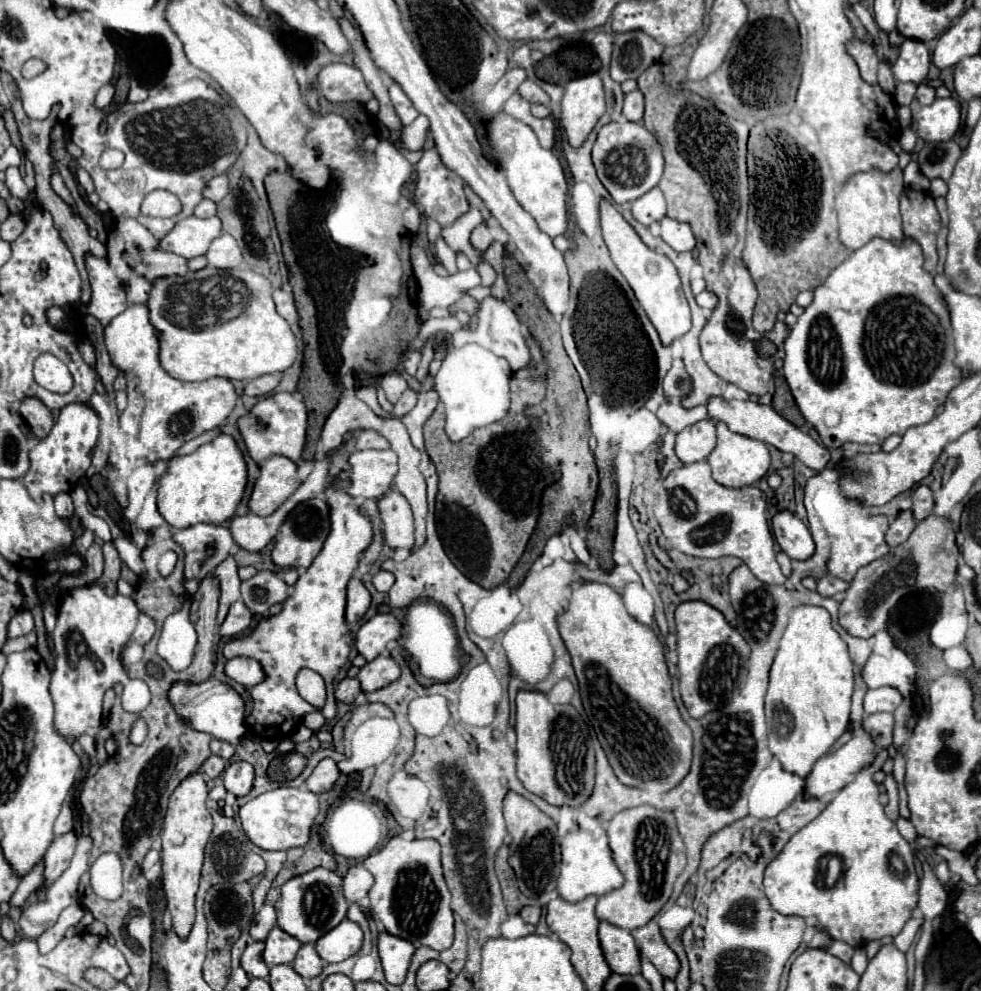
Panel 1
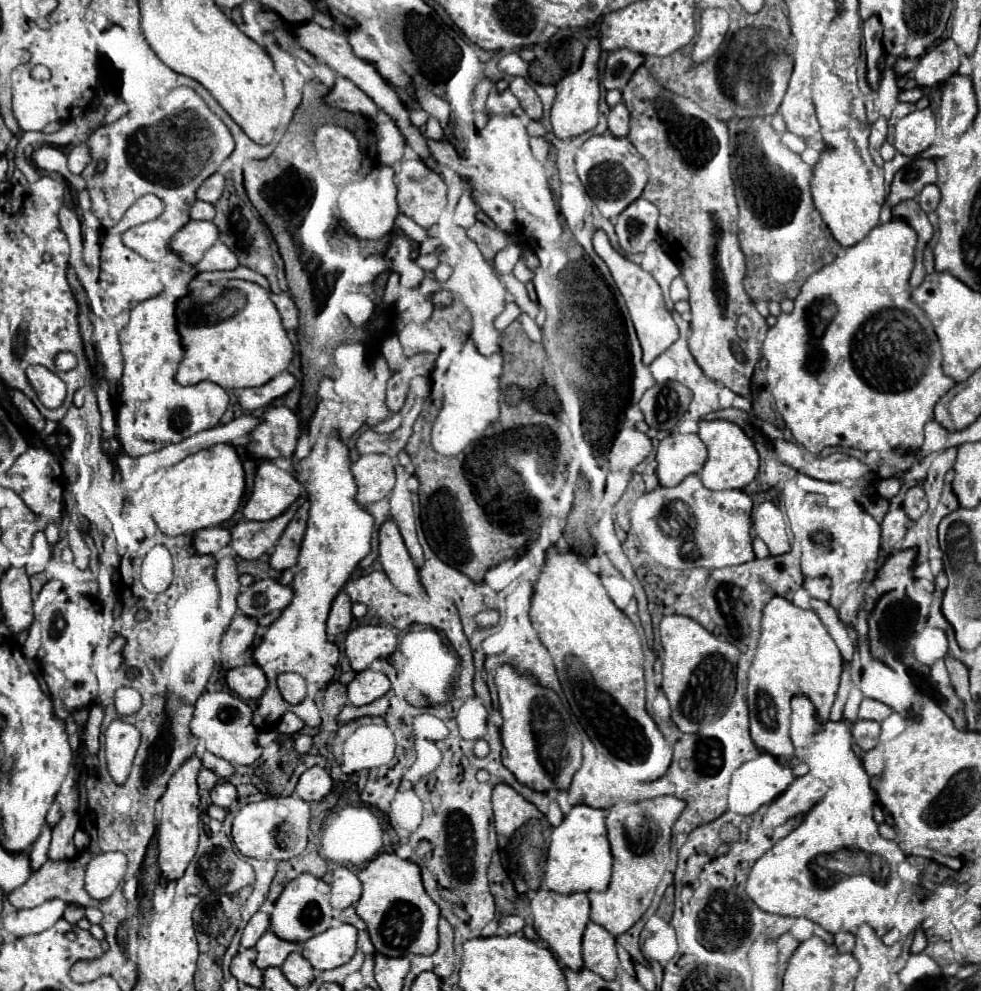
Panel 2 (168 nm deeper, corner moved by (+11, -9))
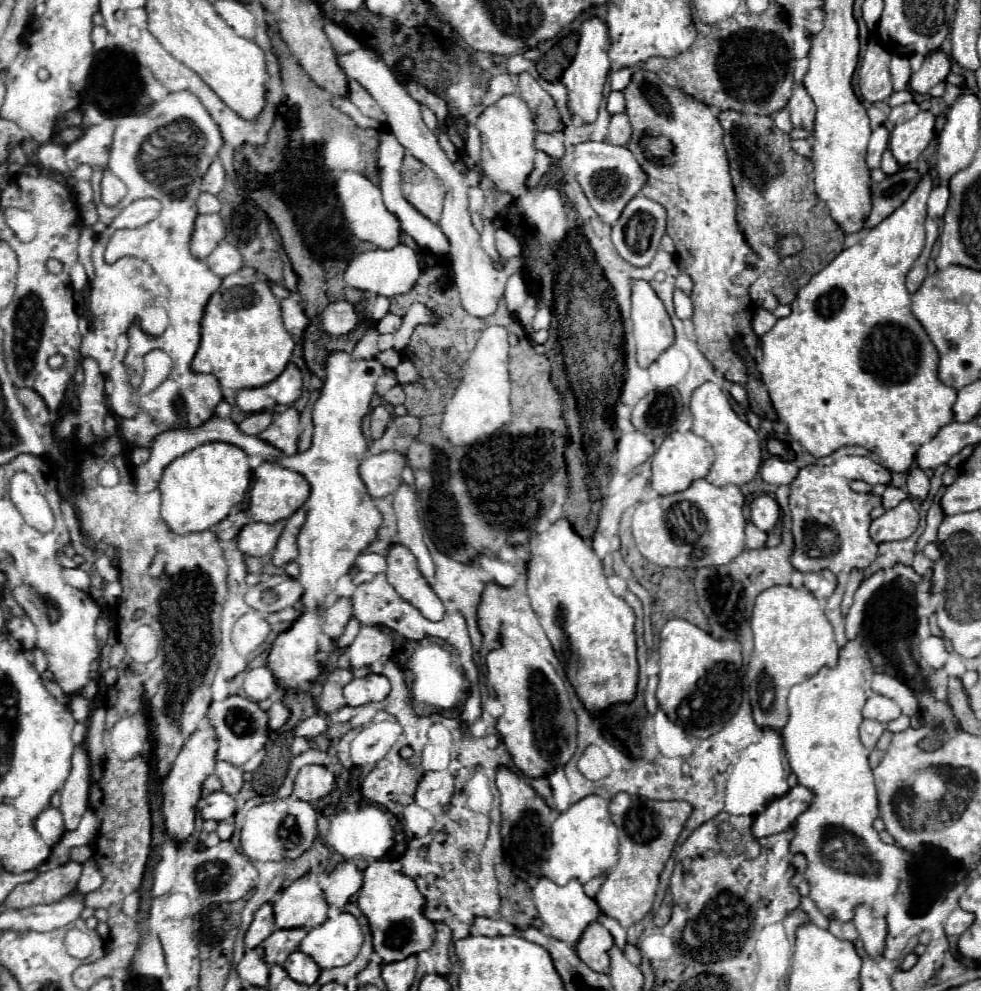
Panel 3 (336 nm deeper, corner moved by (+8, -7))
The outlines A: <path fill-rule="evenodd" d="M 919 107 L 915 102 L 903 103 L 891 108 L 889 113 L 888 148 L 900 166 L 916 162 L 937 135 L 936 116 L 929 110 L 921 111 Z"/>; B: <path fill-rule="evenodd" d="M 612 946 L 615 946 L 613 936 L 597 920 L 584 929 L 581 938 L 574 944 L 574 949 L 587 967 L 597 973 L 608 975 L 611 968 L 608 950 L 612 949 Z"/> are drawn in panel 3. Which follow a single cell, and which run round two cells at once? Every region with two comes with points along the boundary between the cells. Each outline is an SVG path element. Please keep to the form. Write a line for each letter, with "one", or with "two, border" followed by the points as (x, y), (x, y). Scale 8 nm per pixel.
A: two, border (920, 110), (911, 118), (891, 126)
B: one

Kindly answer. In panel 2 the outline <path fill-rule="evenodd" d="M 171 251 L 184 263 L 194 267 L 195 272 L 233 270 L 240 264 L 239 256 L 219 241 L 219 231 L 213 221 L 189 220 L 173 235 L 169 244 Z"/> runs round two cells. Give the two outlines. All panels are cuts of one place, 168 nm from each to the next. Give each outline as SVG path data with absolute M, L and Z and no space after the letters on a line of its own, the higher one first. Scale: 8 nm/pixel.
M189 220L173 235L169 248L180 260L194 267L216 240L219 231L213 221Z
M216 240L204 253L203 258L194 266L195 272L233 270L240 264L239 256L222 241Z

